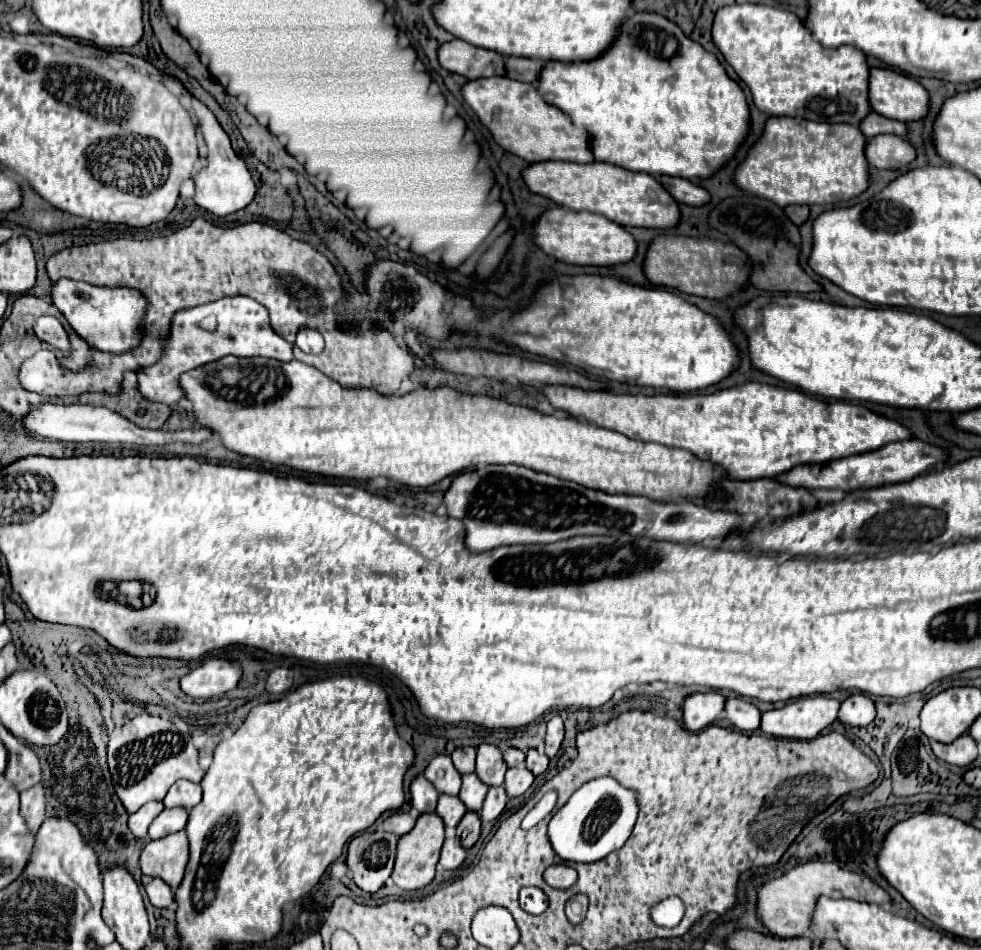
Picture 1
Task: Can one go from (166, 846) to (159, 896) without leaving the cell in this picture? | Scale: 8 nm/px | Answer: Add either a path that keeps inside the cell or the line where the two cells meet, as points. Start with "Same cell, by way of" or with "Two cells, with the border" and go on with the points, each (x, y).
Two cells, with the border (143, 875), (160, 877), (161, 879), (163, 879), (164, 882), (167, 882), (172, 887), (172, 890), (174, 890)

